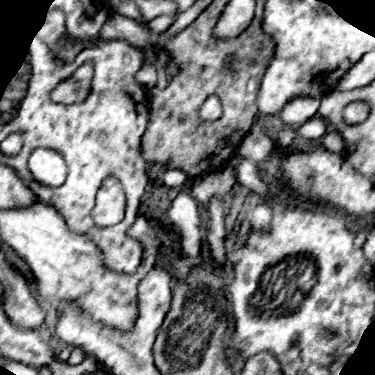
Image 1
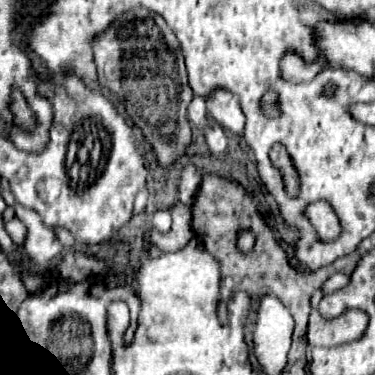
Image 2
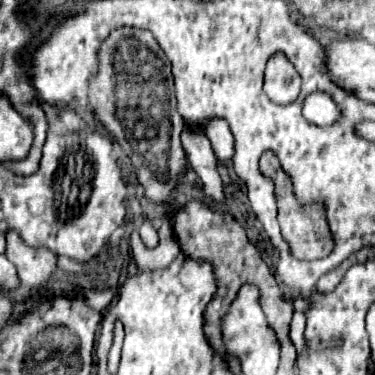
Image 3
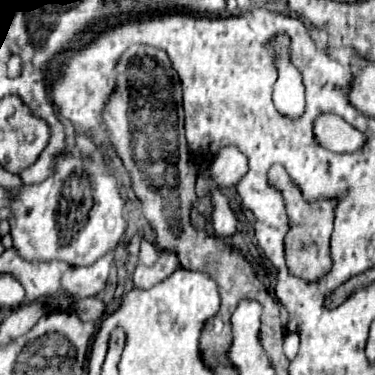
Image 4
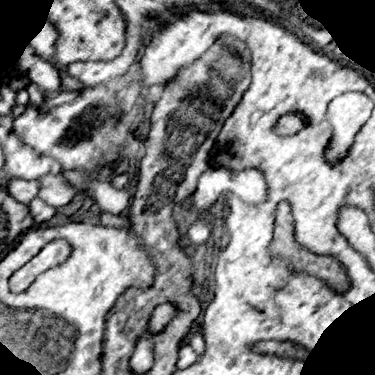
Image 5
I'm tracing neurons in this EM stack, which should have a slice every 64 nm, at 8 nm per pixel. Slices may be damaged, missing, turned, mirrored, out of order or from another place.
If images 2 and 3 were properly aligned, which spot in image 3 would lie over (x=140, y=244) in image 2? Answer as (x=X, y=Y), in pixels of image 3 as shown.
(x=127, y=261)

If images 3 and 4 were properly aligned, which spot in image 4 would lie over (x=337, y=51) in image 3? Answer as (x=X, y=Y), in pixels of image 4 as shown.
(x=347, y=74)

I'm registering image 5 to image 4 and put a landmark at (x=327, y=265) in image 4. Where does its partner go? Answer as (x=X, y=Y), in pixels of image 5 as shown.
(x=261, y=317)

